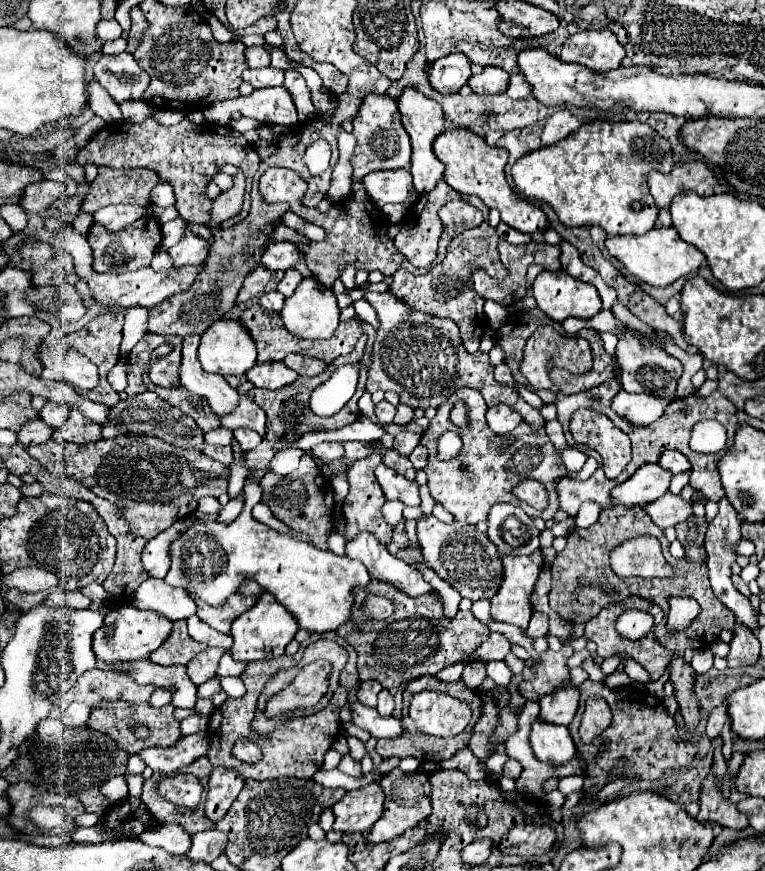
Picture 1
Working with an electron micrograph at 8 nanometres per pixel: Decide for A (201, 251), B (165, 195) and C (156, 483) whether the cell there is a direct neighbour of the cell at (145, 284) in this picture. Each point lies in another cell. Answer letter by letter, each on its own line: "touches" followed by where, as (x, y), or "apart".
A: touches (188, 264)
B: apart
C: apart

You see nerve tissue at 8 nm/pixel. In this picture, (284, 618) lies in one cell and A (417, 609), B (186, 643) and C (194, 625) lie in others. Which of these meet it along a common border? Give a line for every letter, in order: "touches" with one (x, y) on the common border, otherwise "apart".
A: apart
B: apart
C: touches (232, 642)

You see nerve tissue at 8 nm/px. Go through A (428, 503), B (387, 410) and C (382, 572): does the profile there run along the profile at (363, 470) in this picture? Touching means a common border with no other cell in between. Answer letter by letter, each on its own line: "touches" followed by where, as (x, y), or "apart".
A: apart
B: apart
C: touches (370, 533)

